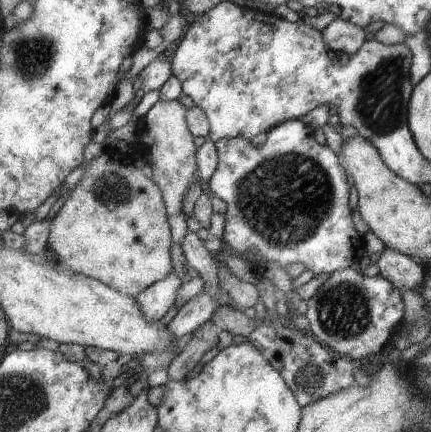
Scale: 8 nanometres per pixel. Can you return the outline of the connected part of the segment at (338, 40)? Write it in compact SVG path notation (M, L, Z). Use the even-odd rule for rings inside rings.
M339 16L331 22L324 30L327 48L339 55L347 53L352 56L357 54L362 46L368 41L366 30L352 22L343 20Z

